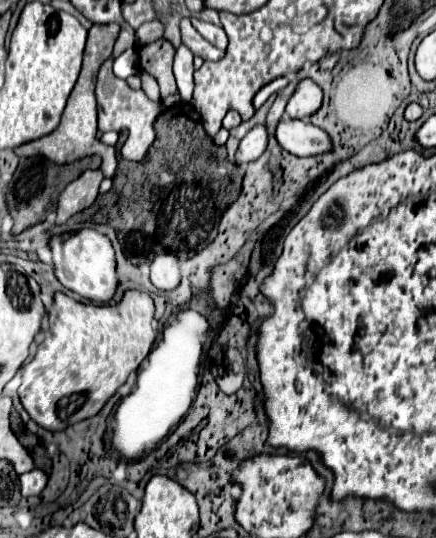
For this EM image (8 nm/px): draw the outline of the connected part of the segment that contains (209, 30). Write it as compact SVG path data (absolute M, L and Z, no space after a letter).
M193 18L191 22L193 22L195 30L197 30L205 40L209 40L213 46L217 46L219 50L225 50L225 48L227 48L227 34L223 32L221 26L215 26L215 24L209 24L209 22L201 22L201 20L197 20L197 18Z

